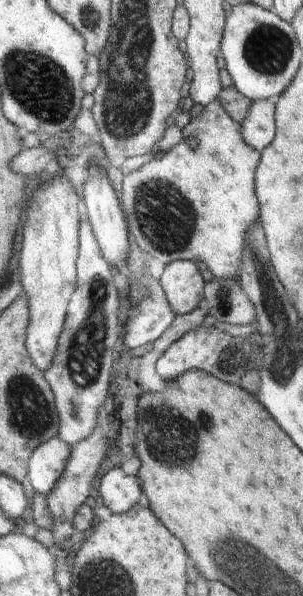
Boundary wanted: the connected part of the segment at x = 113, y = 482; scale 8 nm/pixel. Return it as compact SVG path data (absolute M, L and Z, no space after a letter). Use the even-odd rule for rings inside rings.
M122 467L112 468L103 476L100 496L112 514L123 514L137 506L143 487L138 477L129 475Z

